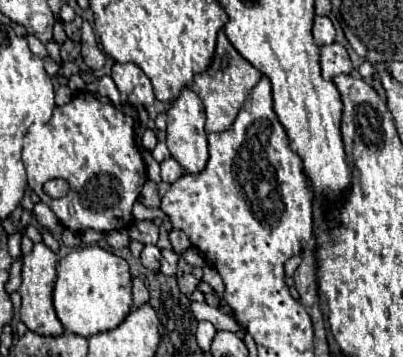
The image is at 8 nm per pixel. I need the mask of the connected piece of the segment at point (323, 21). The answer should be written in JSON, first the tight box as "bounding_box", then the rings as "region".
{"bounding_box":[313,16,335,48],"region":[[[315,16],[313,40],[315,40],[315,44],[319,48],[335,42],[335,28],[333,28],[333,24],[331,24],[331,20],[327,16]]]}

